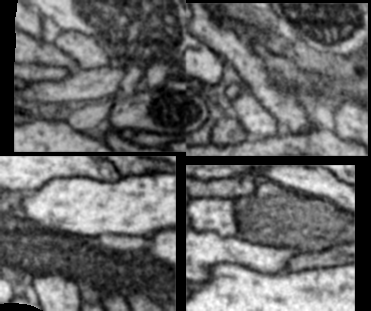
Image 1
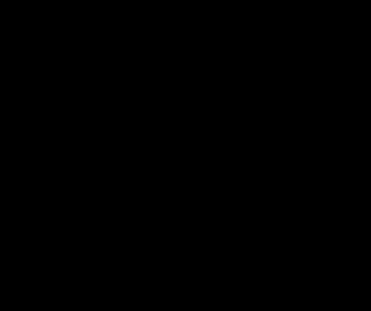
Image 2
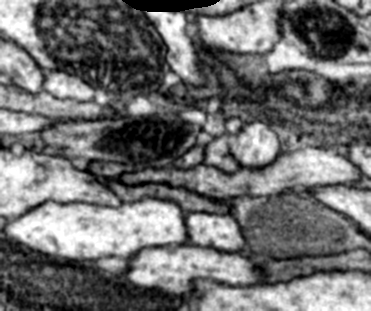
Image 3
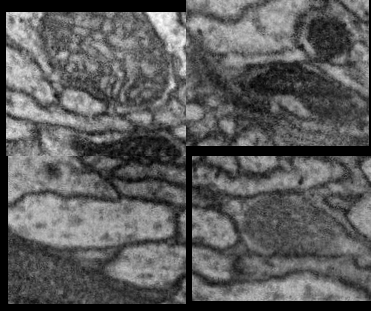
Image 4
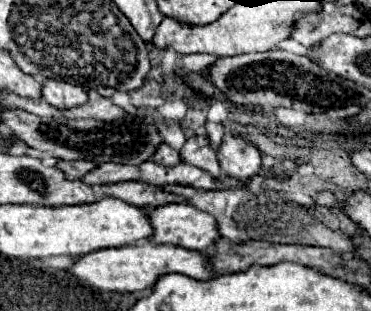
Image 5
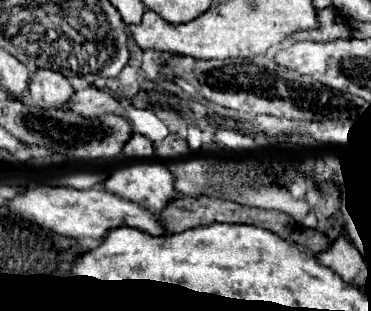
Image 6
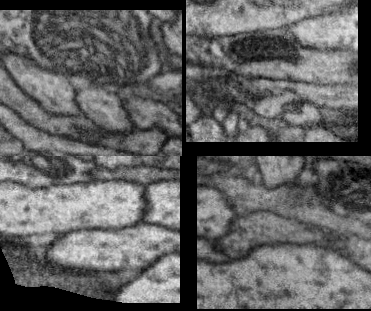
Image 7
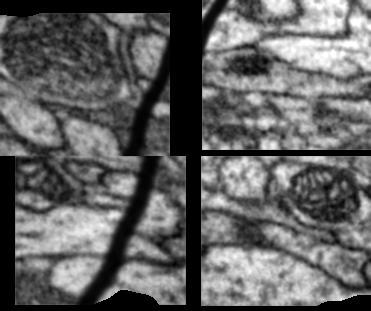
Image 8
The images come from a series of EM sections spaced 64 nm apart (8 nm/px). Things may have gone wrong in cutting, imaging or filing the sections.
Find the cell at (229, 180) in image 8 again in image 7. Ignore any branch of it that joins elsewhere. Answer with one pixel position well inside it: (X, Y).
(280, 164)

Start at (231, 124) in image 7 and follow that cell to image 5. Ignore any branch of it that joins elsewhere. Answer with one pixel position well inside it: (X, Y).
(215, 131)

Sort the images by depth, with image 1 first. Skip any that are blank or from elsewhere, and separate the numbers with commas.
1, 3, 4, 5, 6, 7, 8

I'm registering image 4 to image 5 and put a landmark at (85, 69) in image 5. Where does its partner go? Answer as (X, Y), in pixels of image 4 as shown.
(111, 84)

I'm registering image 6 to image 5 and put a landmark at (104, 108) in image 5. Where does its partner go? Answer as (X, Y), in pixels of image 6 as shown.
(84, 97)

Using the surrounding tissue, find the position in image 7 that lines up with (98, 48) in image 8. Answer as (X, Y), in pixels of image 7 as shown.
(124, 25)

